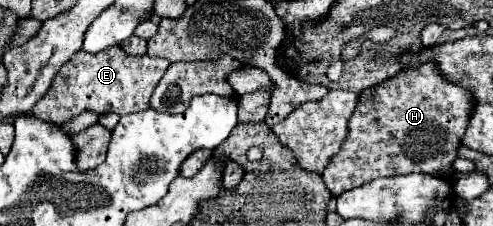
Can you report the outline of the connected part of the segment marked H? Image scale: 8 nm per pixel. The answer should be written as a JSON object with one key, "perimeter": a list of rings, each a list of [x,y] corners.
{"perimeter":[[[434,63],[402,71],[386,83],[368,87],[350,117],[348,135],[322,171],[328,191],[338,197],[344,191],[370,183],[378,177],[426,173],[452,177],[452,161],[470,121],[474,99],[470,91],[444,79]]]}

